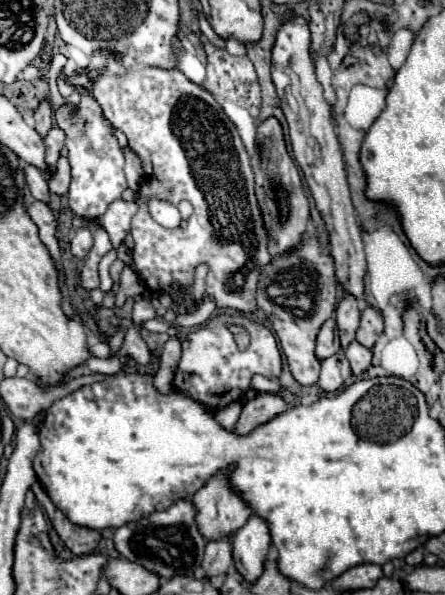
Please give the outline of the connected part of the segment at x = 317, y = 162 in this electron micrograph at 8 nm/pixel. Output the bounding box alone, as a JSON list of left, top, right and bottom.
[271,17,367,299]

